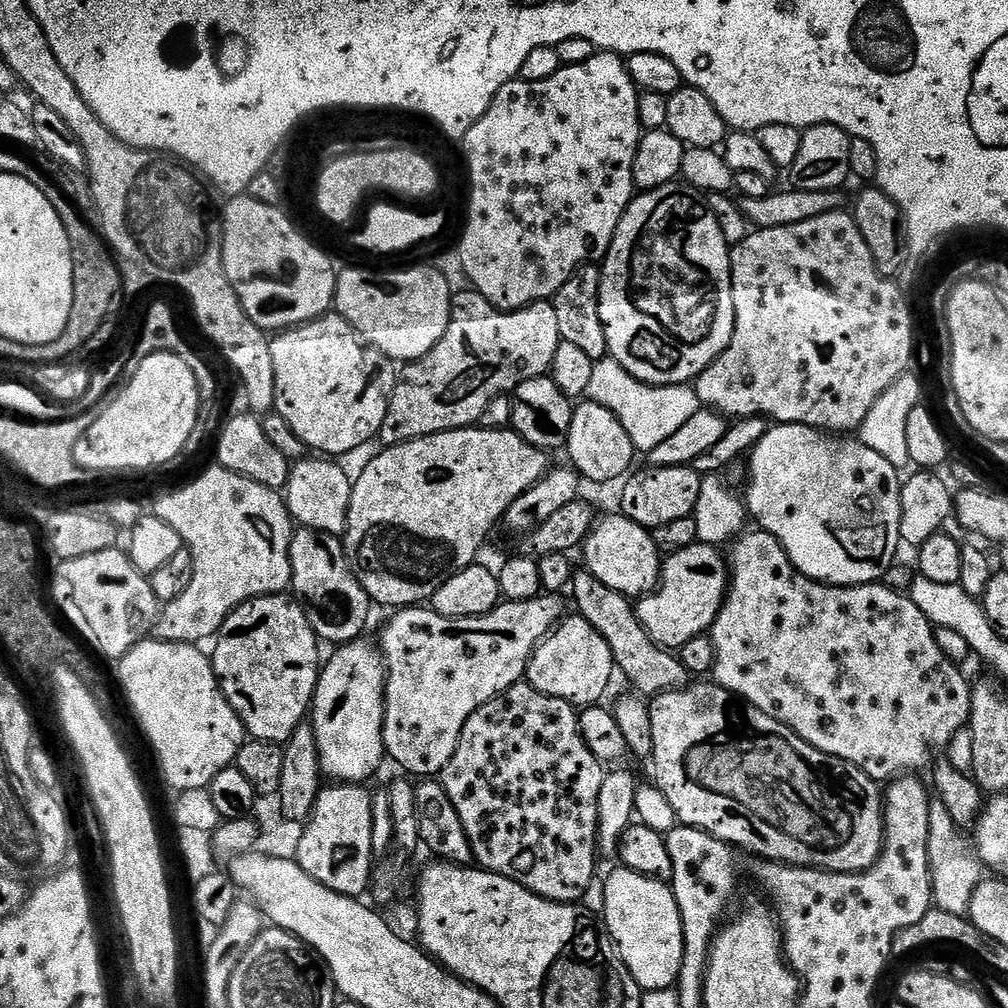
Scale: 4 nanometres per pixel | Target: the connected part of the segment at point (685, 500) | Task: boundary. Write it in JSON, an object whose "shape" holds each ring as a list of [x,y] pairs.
{"shape":[[[683,464],[682,466],[662,466],[654,468],[644,466],[641,472],[633,471],[623,481],[624,493],[620,496],[619,511],[638,526],[646,529],[667,526],[668,523],[676,521],[677,518],[686,518],[692,515],[698,503],[698,494],[701,473],[695,467]]]}

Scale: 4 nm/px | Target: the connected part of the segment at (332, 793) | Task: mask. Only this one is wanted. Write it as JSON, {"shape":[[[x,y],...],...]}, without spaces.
{"shape":[[[339,782],[321,787],[314,810],[303,825],[304,830],[299,833],[301,841],[296,863],[310,874],[310,878],[343,896],[363,897],[369,891],[372,879],[373,793],[366,789],[358,784]]]}

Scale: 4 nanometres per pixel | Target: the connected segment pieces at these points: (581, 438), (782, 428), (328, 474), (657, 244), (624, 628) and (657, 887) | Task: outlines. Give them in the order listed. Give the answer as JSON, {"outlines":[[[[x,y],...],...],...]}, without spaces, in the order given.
{"outlines":[[[[590,399],[577,403],[572,409],[567,452],[572,459],[571,467],[585,481],[593,480],[596,484],[608,484],[611,480],[619,481],[627,477],[633,467],[632,459],[637,459],[638,456],[634,442],[630,442],[630,434],[626,434],[622,422],[618,422],[618,418],[614,418],[614,414],[606,410],[606,406],[598,406]]],[[[777,423],[750,453],[747,515],[757,520],[786,550],[803,576],[825,584],[874,584],[883,581],[897,563],[900,539],[900,489],[897,468],[858,438],[829,434],[805,424]]],[[[301,458],[291,465],[288,474],[288,483],[283,489],[282,495],[285,504],[288,505],[288,514],[301,528],[310,530],[322,530],[331,536],[343,537],[348,529],[348,511],[350,510],[350,498],[352,497],[353,477],[348,477],[348,472],[343,468],[343,463],[332,458]]],[[[673,182],[655,188],[649,192],[633,195],[628,208],[618,222],[618,230],[608,247],[608,253],[602,261],[600,274],[600,305],[598,314],[602,322],[602,330],[606,334],[608,356],[617,360],[634,378],[647,384],[688,384],[695,381],[726,350],[730,338],[734,334],[734,294],[732,293],[732,253],[726,238],[722,238],[722,226],[718,226],[718,218],[708,208],[701,193],[683,182]]],[[[587,570],[577,571],[573,575],[570,585],[571,592],[577,606],[575,608],[577,613],[586,618],[598,634],[605,638],[607,645],[610,646],[615,667],[619,673],[621,670],[639,695],[654,698],[663,692],[688,686],[692,677],[681,665],[679,657],[667,649],[660,648],[650,639],[637,617],[635,605],[629,597],[610,590]]],[[[616,866],[605,879],[602,924],[616,945],[620,961],[640,989],[644,992],[666,990],[675,985],[682,970],[682,918],[678,902],[665,881]]]]}

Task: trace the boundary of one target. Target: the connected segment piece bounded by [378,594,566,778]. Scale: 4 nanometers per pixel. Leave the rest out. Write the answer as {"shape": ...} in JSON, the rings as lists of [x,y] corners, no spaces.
{"shape":[[[541,594],[535,596],[533,600],[510,600],[496,605],[494,610],[490,610],[481,616],[471,616],[455,620],[449,616],[439,616],[428,606],[409,606],[397,611],[396,616],[384,628],[384,637],[378,640],[382,655],[386,661],[386,683],[384,686],[384,751],[389,761],[393,760],[396,764],[401,764],[408,773],[416,778],[436,778],[443,773],[445,766],[450,762],[450,758],[456,753],[458,738],[462,734],[462,726],[486,702],[490,702],[495,696],[500,696],[507,688],[512,688],[515,684],[521,683],[525,679],[528,663],[532,660],[532,653],[536,651],[536,645],[565,619],[564,604],[560,601],[561,597],[556,594]]]}

